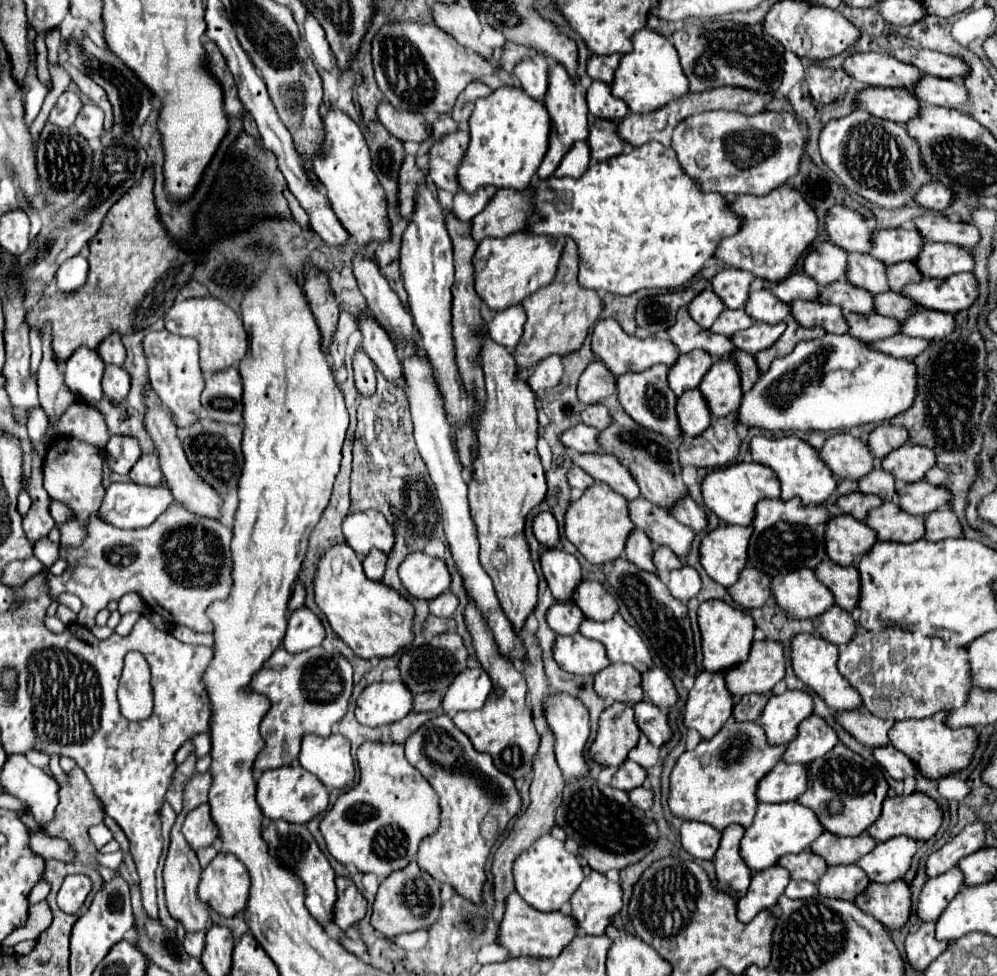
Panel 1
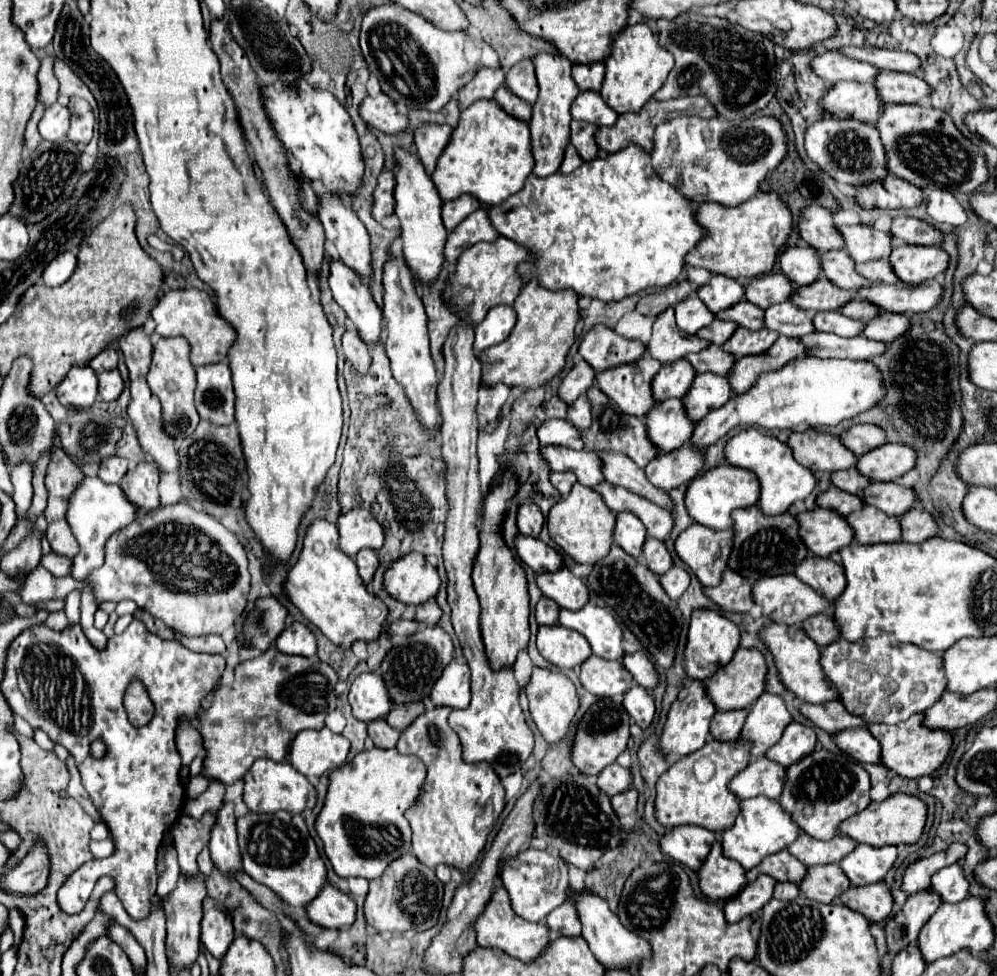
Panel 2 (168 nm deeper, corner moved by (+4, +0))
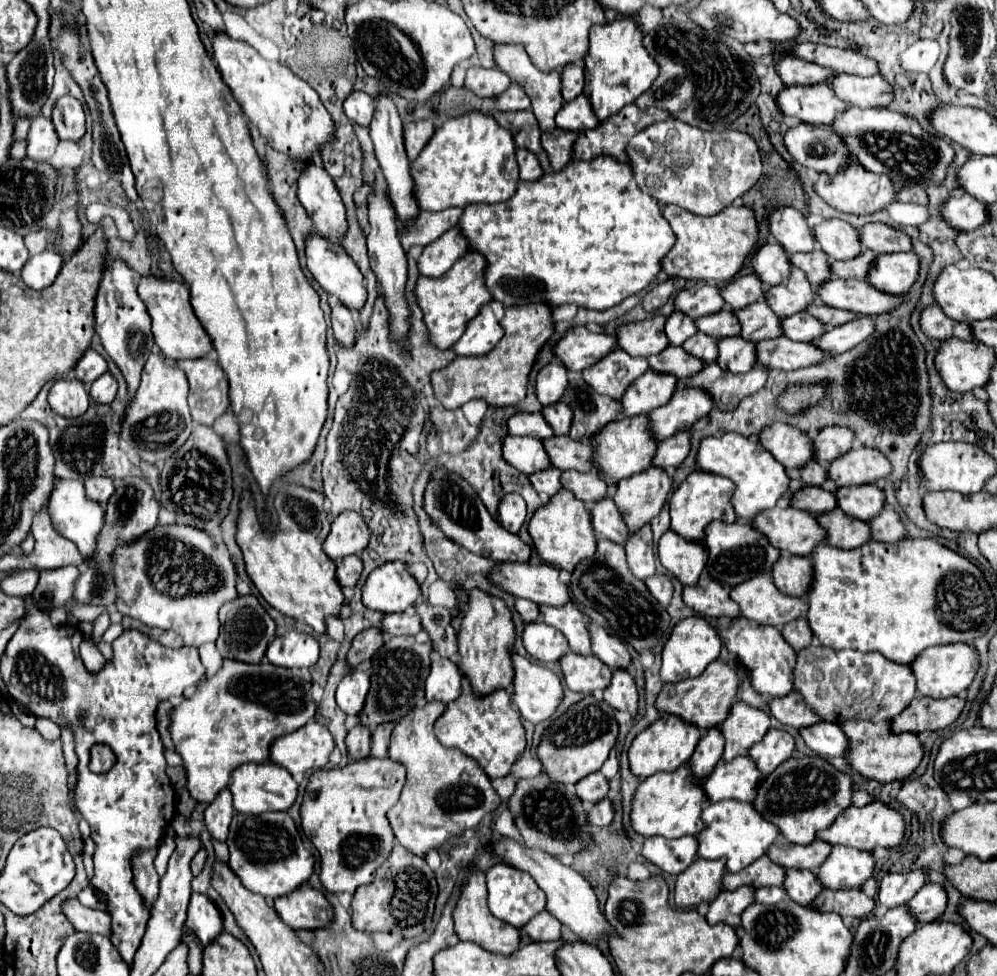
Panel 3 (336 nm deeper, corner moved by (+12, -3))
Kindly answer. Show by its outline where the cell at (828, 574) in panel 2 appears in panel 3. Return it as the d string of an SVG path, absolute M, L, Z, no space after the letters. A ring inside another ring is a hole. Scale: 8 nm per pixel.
M781 552L779 560L773 564L771 576L777 590L789 596L805 596L811 584L811 558L793 556L789 552Z

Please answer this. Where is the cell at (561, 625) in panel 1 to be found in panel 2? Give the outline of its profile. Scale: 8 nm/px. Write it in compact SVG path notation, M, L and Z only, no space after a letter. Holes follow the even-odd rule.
M541 597L541 601L537 603L535 617L537 617L537 623L539 625L553 627L553 625L557 625L557 619L559 619L559 605L553 603L553 599Z

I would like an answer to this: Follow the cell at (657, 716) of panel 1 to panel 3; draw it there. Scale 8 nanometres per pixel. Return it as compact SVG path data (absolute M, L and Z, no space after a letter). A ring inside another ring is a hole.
M617 668L613 672L611 684L605 688L605 702L609 702L611 708L627 710L631 716L637 714L637 688L627 670Z

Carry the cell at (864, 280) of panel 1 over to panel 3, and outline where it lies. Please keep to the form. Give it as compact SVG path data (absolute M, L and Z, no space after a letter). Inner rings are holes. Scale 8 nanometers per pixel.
M813 250L807 254L791 254L789 262L803 270L809 284L815 288L821 282L825 282L827 278L831 278L831 270L829 270L829 262L827 262L827 254L823 254L823 250Z

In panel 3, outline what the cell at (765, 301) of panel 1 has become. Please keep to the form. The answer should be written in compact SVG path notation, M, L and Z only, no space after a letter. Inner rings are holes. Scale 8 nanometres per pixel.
M721 310L713 316L701 316L695 320L695 326L699 332L713 336L715 340L721 340L725 336L737 336L741 332L741 326L731 310Z

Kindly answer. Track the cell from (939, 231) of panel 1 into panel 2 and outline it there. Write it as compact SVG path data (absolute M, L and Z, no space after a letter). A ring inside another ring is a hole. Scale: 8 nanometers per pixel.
M895 217L891 235L913 245L935 245L943 239L943 233L937 227L915 217Z

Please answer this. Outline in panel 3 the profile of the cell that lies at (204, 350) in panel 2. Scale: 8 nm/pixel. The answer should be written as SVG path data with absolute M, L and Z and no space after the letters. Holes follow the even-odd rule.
M143 274L139 280L139 296L145 302L149 316L153 320L153 338L155 344L161 348L161 352L171 358L201 358L207 356L207 352L213 348L209 334L203 330L201 322L197 320L191 302L189 302L189 288L181 282L165 280L153 274Z

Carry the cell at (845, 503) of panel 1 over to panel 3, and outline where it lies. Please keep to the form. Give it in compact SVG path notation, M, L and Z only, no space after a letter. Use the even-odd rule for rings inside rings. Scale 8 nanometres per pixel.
M803 486L791 496L791 506L811 514L821 514L833 510L837 506L837 500L829 490L821 486Z

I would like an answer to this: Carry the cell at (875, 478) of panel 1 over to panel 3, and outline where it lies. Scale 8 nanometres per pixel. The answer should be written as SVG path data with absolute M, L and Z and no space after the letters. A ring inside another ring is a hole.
M809 462L803 468L799 468L799 476L803 480L803 484L813 484L813 486L821 486L827 480L827 470L825 464L819 462Z

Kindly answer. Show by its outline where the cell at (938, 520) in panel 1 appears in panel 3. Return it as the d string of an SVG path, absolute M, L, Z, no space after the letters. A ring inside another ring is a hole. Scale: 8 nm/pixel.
M885 506L881 514L877 514L877 518L871 518L869 526L871 526L871 540L877 542L897 542L905 536L905 528L899 516L889 506Z

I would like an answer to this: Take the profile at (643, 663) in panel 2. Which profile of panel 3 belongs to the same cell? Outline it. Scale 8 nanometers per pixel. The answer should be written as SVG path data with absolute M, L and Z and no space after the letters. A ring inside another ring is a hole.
M593 622L587 624L587 628L589 628L589 636L591 636L593 654L599 660L603 660L607 666L613 666L613 668L627 668L629 666L631 656L621 640L617 640L605 628L601 628Z

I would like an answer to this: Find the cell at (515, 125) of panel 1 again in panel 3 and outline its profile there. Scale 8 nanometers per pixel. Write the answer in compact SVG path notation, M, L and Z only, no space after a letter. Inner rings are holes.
M471 112L459 118L447 118L443 126L439 126L433 138L427 142L425 150L411 162L413 176L413 194L421 210L439 212L445 208L465 208L471 202L505 202L509 200L519 184L519 168L515 162L515 142L509 130L497 126L493 116L485 116L481 112Z

